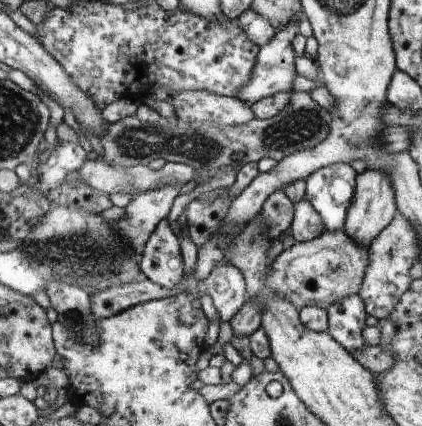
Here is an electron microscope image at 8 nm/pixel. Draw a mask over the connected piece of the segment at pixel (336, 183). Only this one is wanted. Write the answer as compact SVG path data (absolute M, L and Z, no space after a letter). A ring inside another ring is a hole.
M336 163L306 179L307 199L324 219L328 231L345 228L359 174L349 163Z

